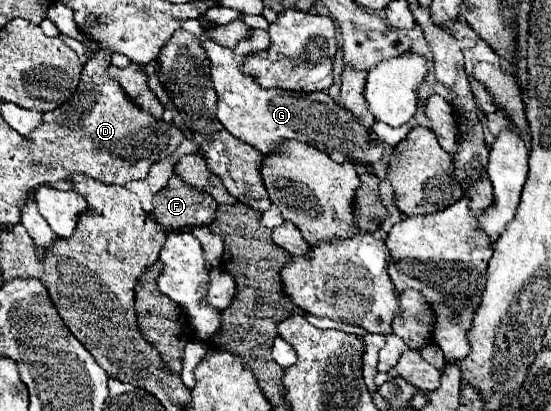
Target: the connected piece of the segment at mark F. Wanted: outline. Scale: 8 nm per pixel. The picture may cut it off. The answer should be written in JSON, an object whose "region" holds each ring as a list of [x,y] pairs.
{"region":[[[173,176],[173,178],[169,178],[169,184],[163,190],[159,190],[159,194],[155,194],[155,198],[153,198],[153,220],[163,230],[179,230],[179,228],[187,228],[187,226],[189,228],[207,226],[213,222],[215,208],[217,208],[217,202],[209,194],[199,192],[197,188],[191,188],[181,178]]]}

